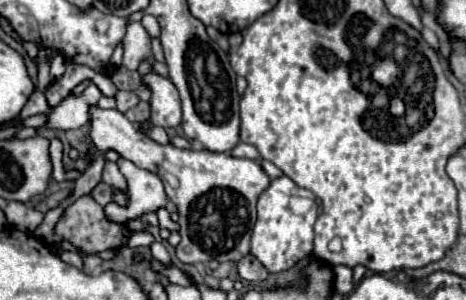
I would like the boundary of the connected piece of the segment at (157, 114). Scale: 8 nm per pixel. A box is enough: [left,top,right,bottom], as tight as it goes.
[143,74,181,128]

